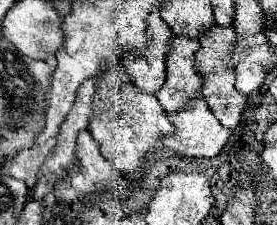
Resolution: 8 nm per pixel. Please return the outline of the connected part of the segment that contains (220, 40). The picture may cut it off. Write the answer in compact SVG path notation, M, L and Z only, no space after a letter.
M215 27L213 31L209 31L209 37L205 35L205 39L201 39L199 43L201 49L197 51L197 65L199 65L199 73L205 77L203 97L209 109L213 111L213 115L217 115L217 119L221 121L221 125L235 129L247 109L247 97L235 89L235 67L231 65L237 33L231 27Z

